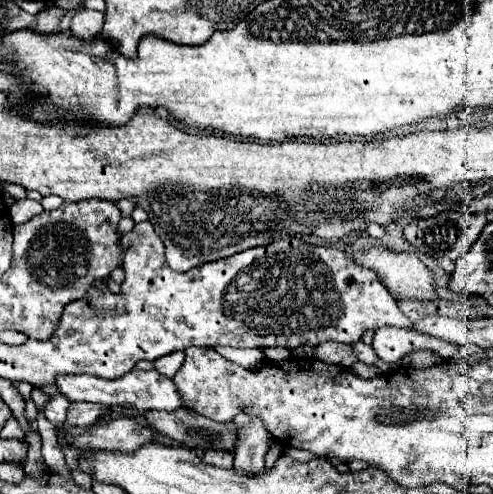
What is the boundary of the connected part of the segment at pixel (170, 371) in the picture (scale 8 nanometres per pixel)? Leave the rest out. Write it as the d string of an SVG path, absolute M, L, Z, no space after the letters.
M171 352L171 354L167 354L167 356L157 358L153 364L155 364L155 368L159 370L159 374L163 374L163 376L167 376L167 378L173 378L173 374L181 368L183 360L185 360L185 354L183 354L183 352Z

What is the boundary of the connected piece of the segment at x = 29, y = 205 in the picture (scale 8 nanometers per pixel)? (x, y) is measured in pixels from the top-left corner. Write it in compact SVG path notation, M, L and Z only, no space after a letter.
M29 198L17 200L17 202L9 208L9 214L11 214L13 224L27 222L29 218L33 218L33 216L37 216L37 214L41 214L41 212L43 212L43 206L37 204L35 200L29 200Z

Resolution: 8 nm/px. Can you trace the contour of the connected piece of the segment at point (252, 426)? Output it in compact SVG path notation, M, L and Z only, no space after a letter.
M241 414L241 418L235 418L233 422L245 430L245 438L241 438L241 446L237 446L235 454L235 472L241 476L263 474L263 458L271 446L271 434L265 432L259 418L249 414Z

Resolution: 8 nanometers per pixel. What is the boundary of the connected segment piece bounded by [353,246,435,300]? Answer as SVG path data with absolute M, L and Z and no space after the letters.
M379 246L363 254L357 252L353 258L375 270L391 294L411 300L435 300L433 274L415 254L399 254Z

